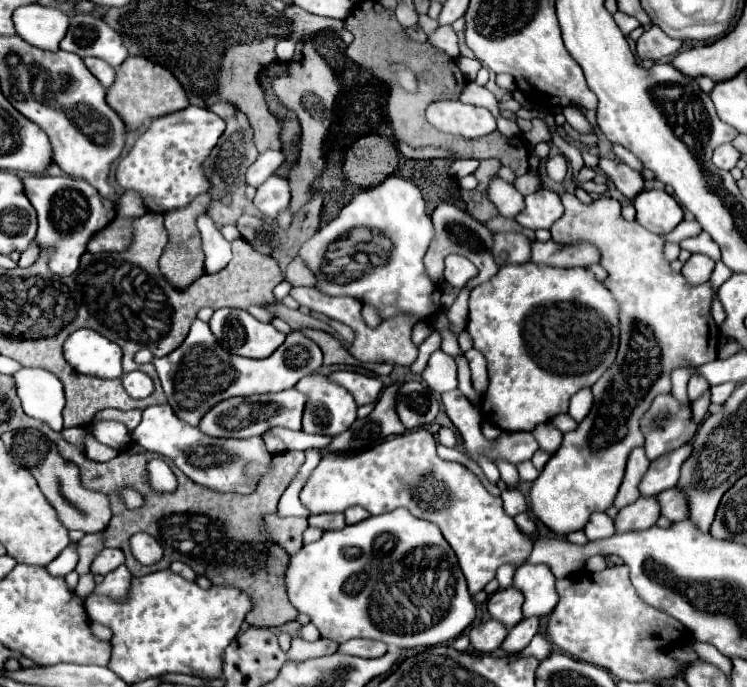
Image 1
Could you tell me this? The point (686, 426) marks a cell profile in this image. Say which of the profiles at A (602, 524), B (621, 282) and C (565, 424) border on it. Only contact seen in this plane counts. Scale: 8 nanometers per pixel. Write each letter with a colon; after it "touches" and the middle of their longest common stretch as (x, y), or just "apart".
A: apart
B: touches (644, 412)
C: apart

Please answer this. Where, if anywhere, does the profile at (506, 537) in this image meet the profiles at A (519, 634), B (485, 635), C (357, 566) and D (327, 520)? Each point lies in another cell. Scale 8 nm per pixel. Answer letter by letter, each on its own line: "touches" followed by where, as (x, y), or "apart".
A: apart
B: apart
C: touches (440, 533)
D: touches (326, 513)

